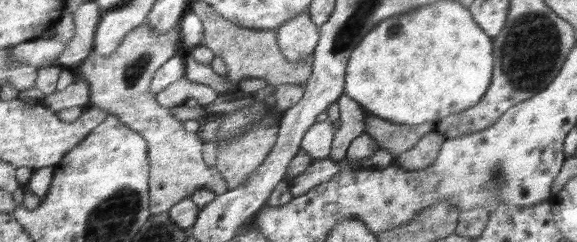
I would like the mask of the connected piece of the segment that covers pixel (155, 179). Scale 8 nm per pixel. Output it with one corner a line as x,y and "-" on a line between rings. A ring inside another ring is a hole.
150,25
138,26
112,57
102,57
96,49
82,65
71,68
78,79
86,79
91,85
91,106
106,109
116,114
138,133
149,141
150,172
150,205
153,215
168,212
174,204
192,197
202,187
212,188
216,195
228,192
225,178
217,168
209,167
202,158
203,142
197,132
182,127
182,122
174,117
170,108
162,106
152,91
151,82
166,61
176,56
180,41
180,25
164,35
158,35

